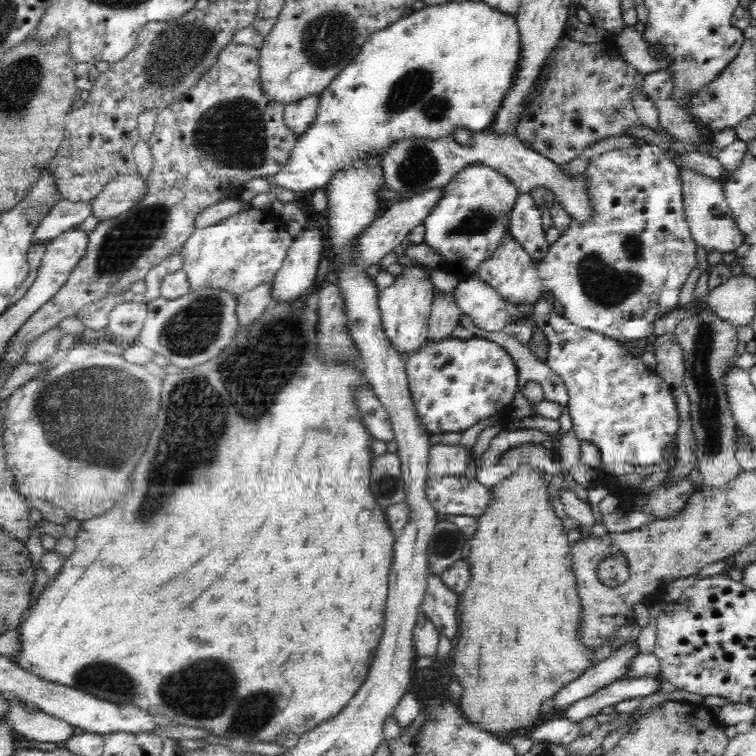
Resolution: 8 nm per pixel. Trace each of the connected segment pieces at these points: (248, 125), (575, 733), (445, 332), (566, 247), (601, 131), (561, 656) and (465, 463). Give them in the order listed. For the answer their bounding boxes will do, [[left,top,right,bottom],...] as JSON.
[[4,42,297,364],[527,717,579,747],[427,293,460,342],[477,140,697,345],[515,35,646,165],[454,465,594,737],[429,443,469,477]]

